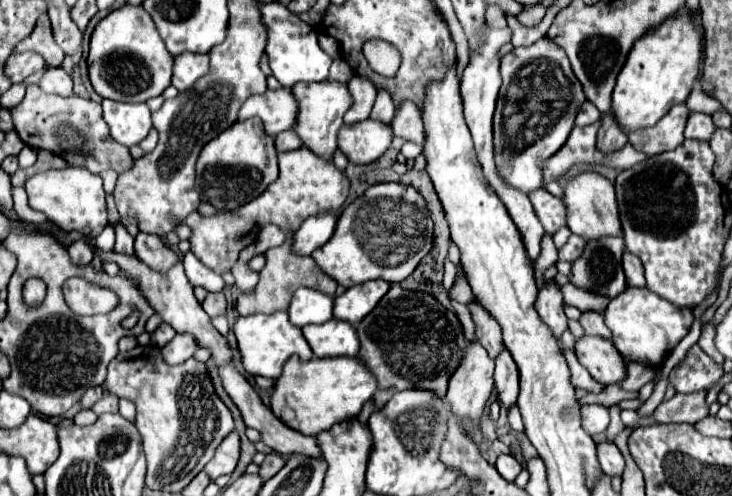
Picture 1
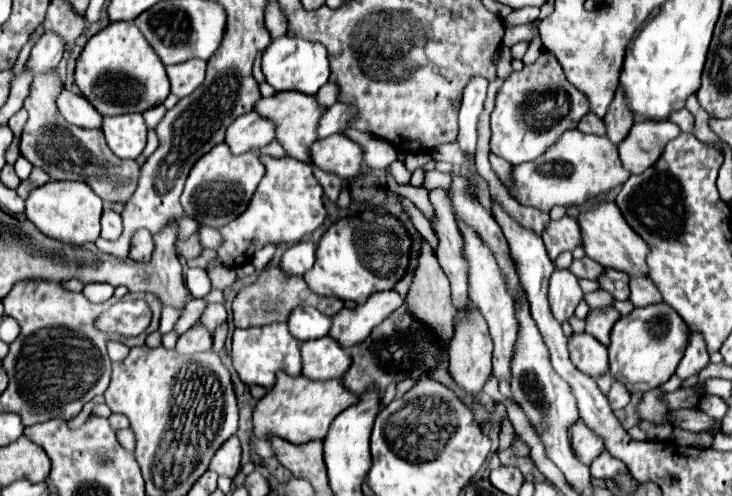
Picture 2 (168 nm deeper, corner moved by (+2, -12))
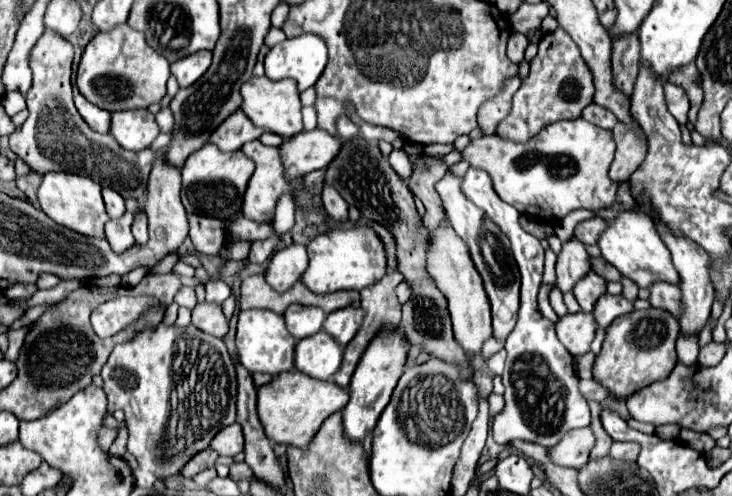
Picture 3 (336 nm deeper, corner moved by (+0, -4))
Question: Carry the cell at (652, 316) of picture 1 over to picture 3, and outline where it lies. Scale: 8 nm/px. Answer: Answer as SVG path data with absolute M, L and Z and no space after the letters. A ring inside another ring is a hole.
M661 308L633 310L613 320L605 334L603 350L595 360L595 380L605 384L605 388L619 398L629 396L629 392L637 392L637 388L645 384L665 380L677 364L675 344L679 332L677 318Z

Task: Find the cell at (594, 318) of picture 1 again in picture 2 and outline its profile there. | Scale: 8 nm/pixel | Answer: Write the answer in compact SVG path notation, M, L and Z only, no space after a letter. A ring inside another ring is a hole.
M597 308L591 310L587 316L587 326L585 332L589 332L591 336L595 336L601 344L609 344L609 334L613 324L621 318L621 314L615 308Z

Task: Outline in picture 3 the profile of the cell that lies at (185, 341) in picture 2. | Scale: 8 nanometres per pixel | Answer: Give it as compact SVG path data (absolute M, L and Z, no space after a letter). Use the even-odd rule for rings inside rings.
M201 302L193 308L193 326L205 334L211 334L215 338L223 338L229 330L229 322L221 312L221 306Z

